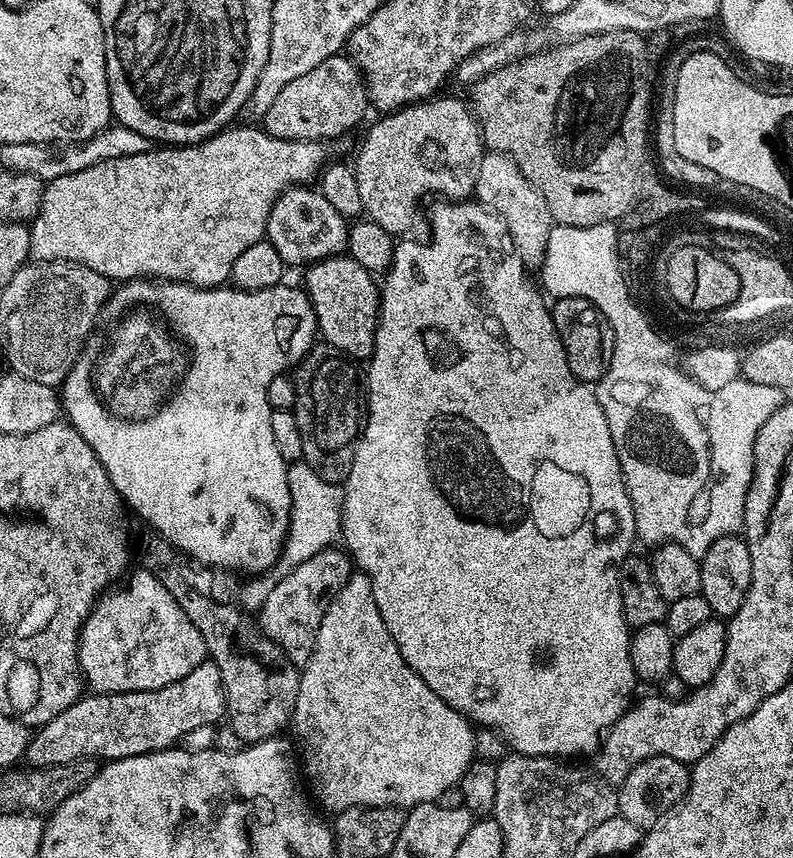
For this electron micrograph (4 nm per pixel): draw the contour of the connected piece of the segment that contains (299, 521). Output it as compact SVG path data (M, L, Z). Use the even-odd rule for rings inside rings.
M297 462L288 465L290 486L290 522L284 549L280 551L278 568L281 573L291 572L302 562L314 558L322 550L333 547L341 539L340 515L344 513L344 494L339 484L326 482L309 464Z

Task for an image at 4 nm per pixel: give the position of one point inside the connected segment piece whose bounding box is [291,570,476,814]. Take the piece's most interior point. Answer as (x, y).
(373, 734)

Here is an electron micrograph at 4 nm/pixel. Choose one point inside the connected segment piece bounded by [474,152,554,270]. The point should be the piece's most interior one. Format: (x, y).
(501, 187)

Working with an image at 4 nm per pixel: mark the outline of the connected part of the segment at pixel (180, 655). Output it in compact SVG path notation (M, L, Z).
M143 570L134 572L116 586L121 588L113 587L101 595L80 631L80 670L92 692L158 690L170 686L170 682L178 682L178 678L186 678L194 666L206 659L206 642L198 626L186 618L186 610L174 602L174 594L154 574Z

